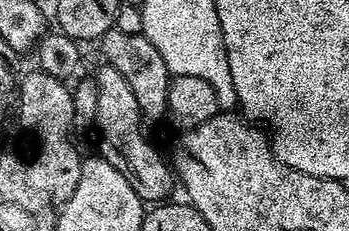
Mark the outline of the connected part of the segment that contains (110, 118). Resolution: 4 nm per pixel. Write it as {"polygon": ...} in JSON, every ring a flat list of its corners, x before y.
{"polygon":[[106,63,100,67,97,72,97,132,101,135,102,146,106,148,103,152,105,159,117,166,143,202,168,201,172,197,169,195,173,192,173,184,175,188,175,173,170,161,166,157,164,160,141,133,143,117,139,102,135,102,135,93,123,74]]}

